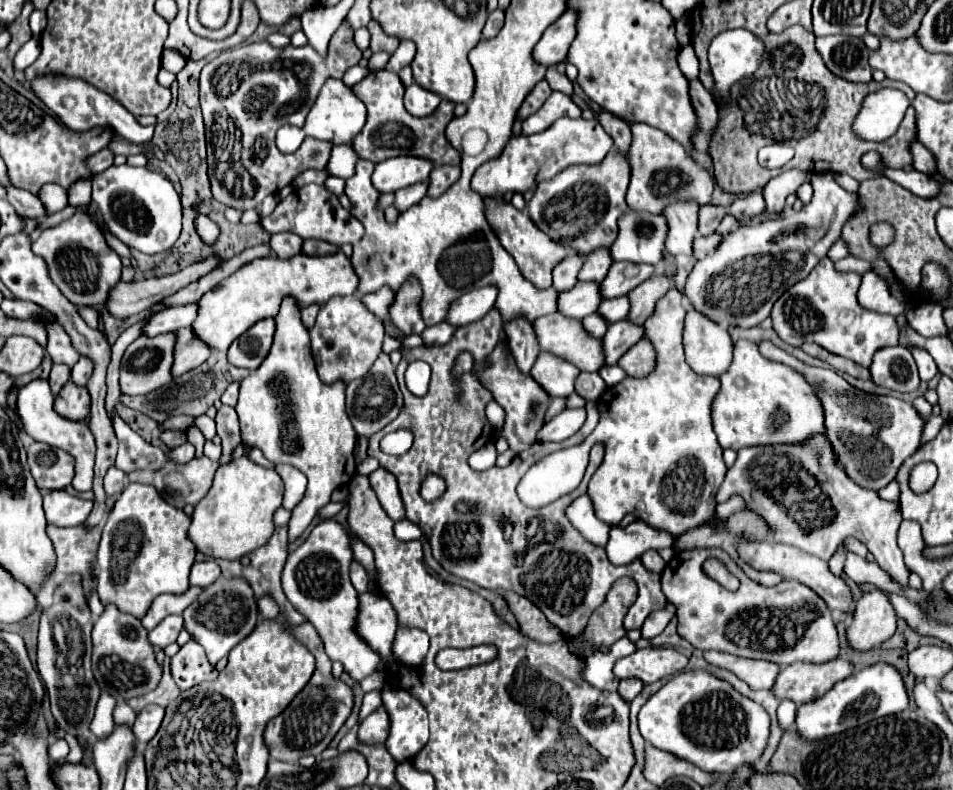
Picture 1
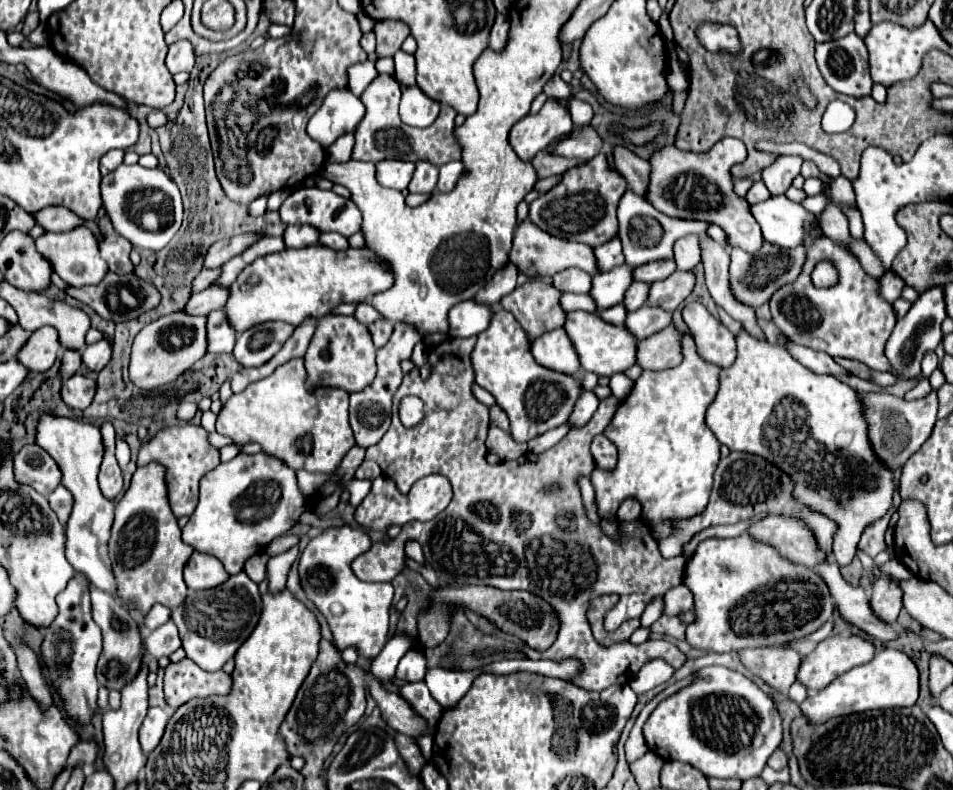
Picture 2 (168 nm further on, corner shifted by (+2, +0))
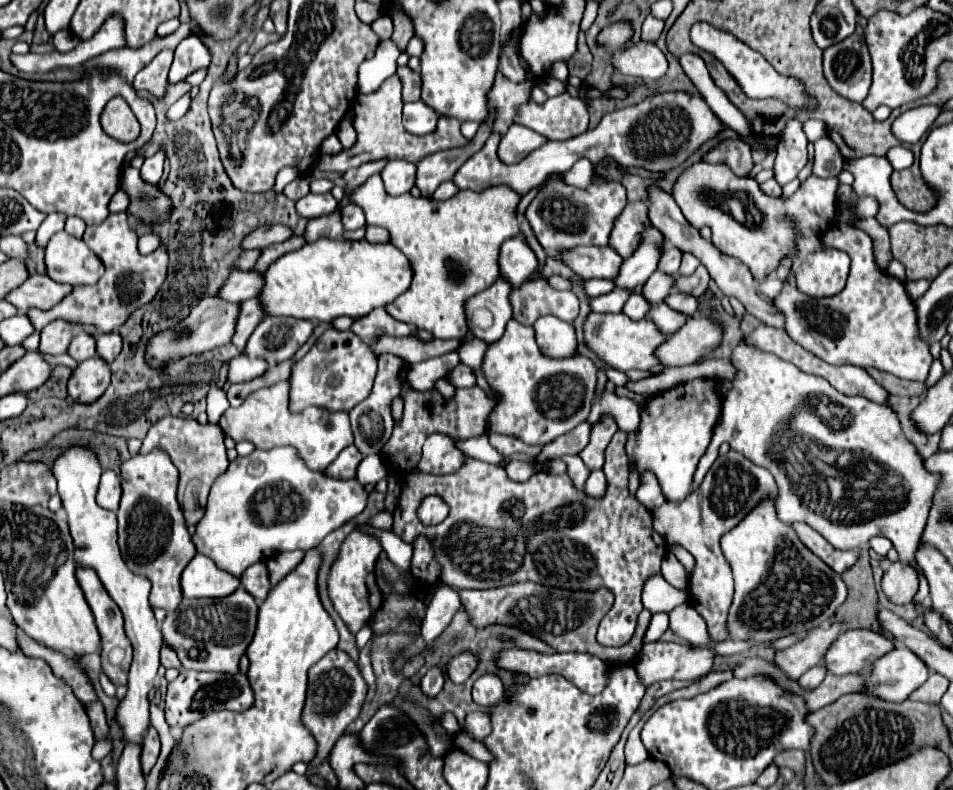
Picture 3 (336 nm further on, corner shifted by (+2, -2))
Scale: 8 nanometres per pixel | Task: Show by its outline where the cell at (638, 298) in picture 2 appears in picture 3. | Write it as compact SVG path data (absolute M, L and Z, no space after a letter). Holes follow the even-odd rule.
M655 272L645 284L643 284L643 296L647 296L647 302L649 304L659 304L659 302L663 302L667 296L669 296L669 292L671 292L671 288L673 288L673 282L675 282L675 278L671 278L671 276L667 276L667 274L663 274L663 272Z

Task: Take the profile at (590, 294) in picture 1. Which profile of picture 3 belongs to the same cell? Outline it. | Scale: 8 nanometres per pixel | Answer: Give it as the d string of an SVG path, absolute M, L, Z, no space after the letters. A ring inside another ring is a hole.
M649 242L641 244L633 256L623 260L623 268L619 268L619 276L615 276L615 288L635 288L635 284L645 284L647 278L655 272L661 250Z

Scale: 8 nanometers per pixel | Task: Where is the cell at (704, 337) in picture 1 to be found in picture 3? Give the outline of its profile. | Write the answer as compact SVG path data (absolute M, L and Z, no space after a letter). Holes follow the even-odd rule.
M671 292L671 294L665 298L665 302L667 302L673 310L683 312L683 314L685 314L685 316L689 316L689 318L697 316L699 304L697 304L697 298L693 298L693 296L679 294L679 292Z

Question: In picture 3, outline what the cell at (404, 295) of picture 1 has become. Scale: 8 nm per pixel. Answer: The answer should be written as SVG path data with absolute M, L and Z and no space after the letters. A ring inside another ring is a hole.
M383 354L379 356L379 372L376 374L375 386L369 394L369 398L365 398L363 402L359 402L351 412L351 428L353 428L353 436L355 436L355 446L359 448L359 452L363 456L369 454L381 454L385 442L391 436L393 430L393 418L391 418L391 400L395 396L399 396L403 384L405 384L405 374L407 374L409 364L399 360L399 356L391 356L391 354Z

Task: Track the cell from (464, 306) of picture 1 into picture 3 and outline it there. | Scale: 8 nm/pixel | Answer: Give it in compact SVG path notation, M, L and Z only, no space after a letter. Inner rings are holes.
M521 234L515 238L509 238L501 246L499 276L507 276L507 280L511 280L511 288L517 288L519 284L523 284L533 274L535 268L537 268L537 258L533 250L525 244Z

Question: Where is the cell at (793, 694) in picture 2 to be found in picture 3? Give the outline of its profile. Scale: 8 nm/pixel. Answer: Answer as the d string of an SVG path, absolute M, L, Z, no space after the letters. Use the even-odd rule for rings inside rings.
M815 666L815 668L811 668L809 672L805 672L803 678L799 678L799 686L805 688L805 690L813 690L813 688L817 688L817 686L823 682L825 674L827 674L827 672L825 672L821 666Z

